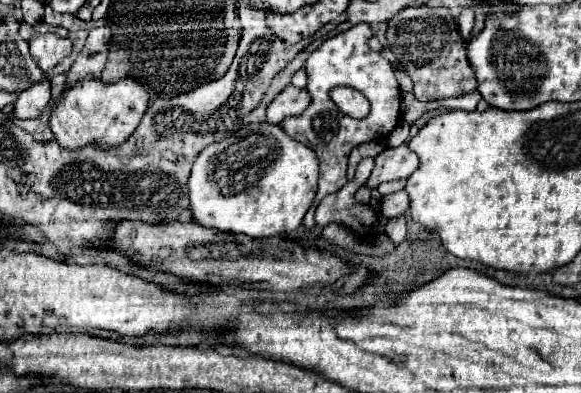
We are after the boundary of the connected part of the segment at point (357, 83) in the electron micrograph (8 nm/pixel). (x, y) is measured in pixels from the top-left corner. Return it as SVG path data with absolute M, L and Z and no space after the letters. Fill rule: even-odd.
M355 25L345 33L339 33L331 39L327 39L317 51L311 53L307 59L307 91L311 95L311 105L301 115L291 115L283 119L281 127L289 137L295 141L311 147L321 163L319 171L319 191L315 197L313 207L307 211L303 225L307 229L315 227L315 207L319 201L339 191L347 183L347 157L353 147L367 143L367 141L385 141L389 133L399 125L401 121L401 91L399 83L395 79L391 63L377 51L369 47L369 39L373 37L373 31L369 25ZM345 85L361 91L371 101L371 115L365 119L353 119L349 115L343 115L341 109L331 101L329 91L331 87Z

